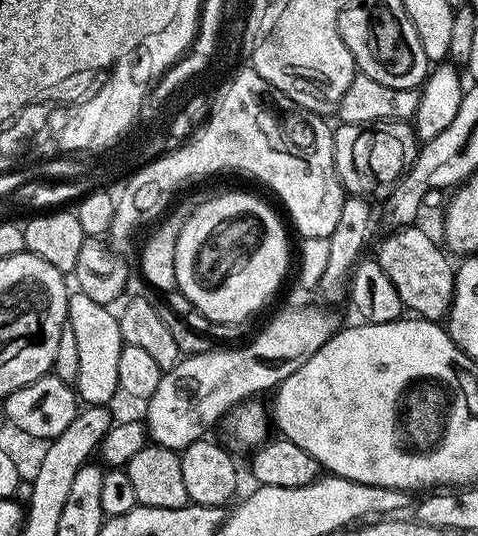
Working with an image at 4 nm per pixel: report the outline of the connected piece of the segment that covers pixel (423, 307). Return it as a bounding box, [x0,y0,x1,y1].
[375,225,455,323]

